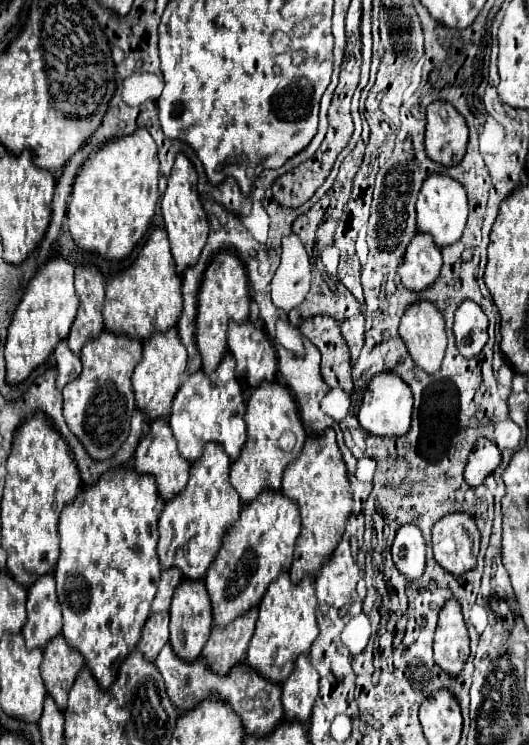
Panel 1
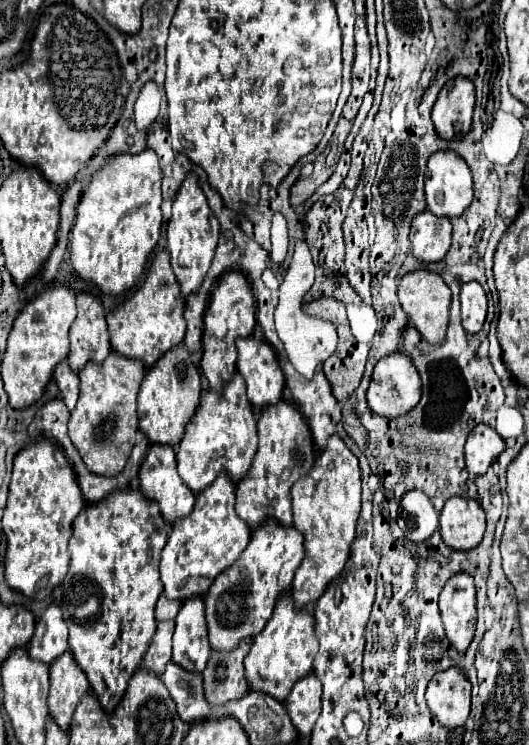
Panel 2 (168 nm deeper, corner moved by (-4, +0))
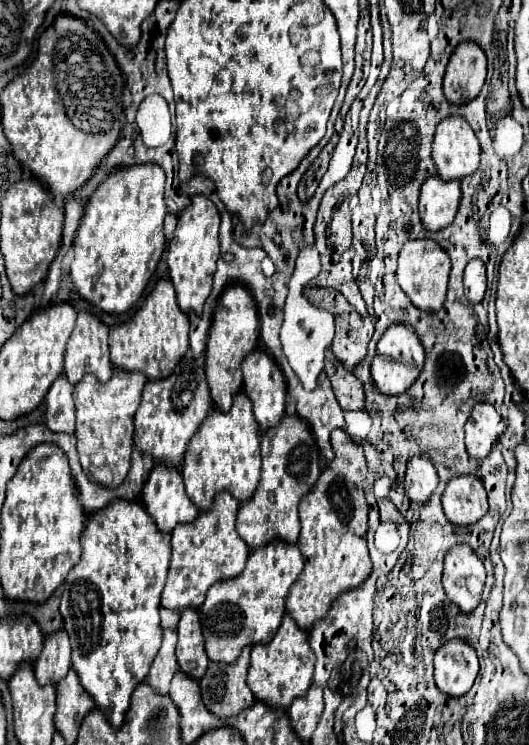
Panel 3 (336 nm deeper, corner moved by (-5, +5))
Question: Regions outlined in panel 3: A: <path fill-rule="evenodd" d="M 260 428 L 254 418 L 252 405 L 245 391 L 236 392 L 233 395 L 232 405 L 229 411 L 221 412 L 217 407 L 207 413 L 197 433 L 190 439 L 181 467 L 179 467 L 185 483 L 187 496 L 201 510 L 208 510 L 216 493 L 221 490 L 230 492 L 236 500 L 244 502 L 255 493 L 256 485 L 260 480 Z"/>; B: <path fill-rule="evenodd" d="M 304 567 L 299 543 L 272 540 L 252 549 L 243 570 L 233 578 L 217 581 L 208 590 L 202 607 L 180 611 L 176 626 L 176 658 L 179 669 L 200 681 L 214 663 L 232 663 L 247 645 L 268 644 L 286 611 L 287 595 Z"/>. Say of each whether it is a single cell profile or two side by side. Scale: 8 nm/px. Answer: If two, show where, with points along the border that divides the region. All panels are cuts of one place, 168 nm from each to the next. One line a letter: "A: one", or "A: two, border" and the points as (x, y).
A: one
B: two, border (198, 610), (204, 649), (211, 663)

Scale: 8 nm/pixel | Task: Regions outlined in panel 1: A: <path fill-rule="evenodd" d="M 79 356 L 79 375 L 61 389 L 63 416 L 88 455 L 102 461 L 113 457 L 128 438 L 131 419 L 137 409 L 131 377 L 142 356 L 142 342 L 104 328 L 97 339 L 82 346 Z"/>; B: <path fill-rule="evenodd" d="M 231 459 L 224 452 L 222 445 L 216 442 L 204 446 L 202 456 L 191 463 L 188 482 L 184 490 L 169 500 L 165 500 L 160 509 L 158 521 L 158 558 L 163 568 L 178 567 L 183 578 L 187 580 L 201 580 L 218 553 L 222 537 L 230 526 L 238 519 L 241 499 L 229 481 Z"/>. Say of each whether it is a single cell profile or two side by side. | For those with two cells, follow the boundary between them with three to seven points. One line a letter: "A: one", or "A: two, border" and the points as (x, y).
A: one
B: one

